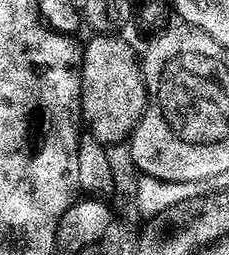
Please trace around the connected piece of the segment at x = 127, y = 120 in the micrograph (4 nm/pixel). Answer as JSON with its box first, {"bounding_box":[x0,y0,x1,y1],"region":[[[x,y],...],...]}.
{"bounding_box":[80,34,148,146],"region":[[[96,34],[89,44],[83,45],[84,57],[80,67],[80,115],[87,131],[105,146],[120,144],[131,137],[148,105],[148,91],[144,85],[142,60],[120,34]]]}

